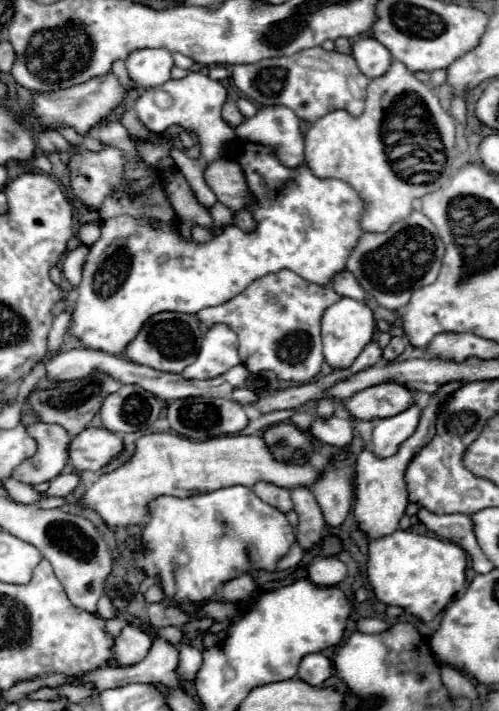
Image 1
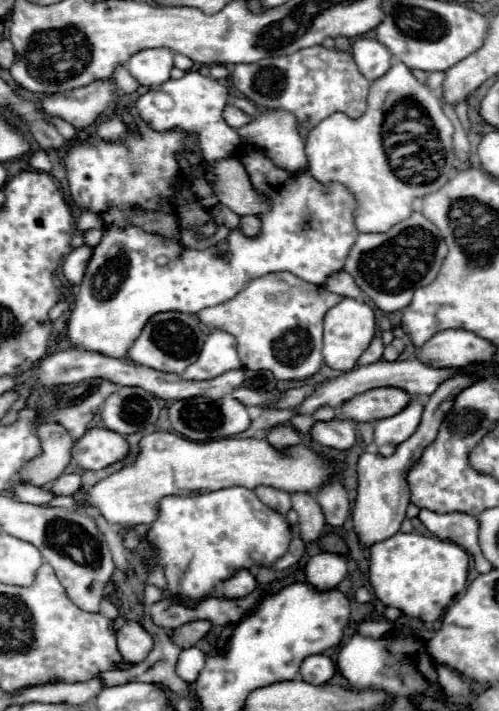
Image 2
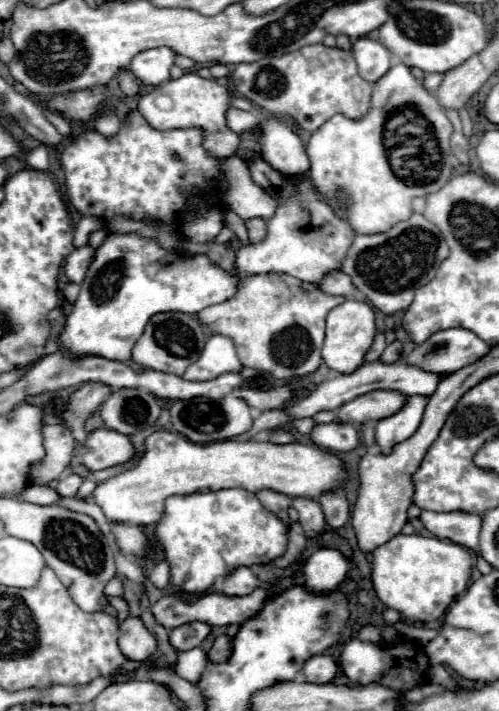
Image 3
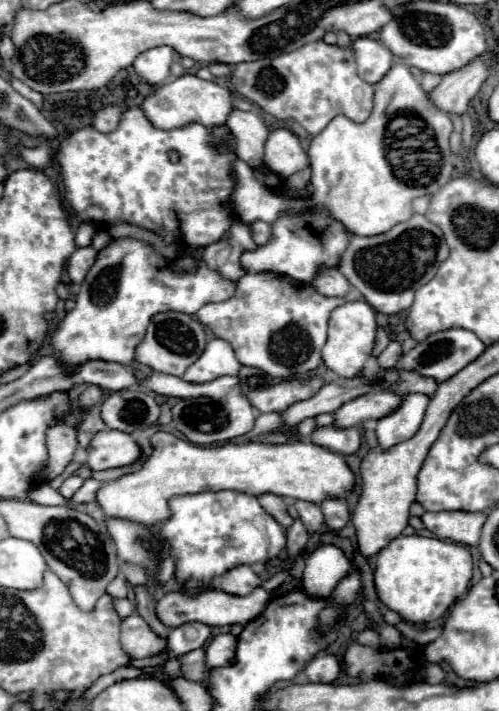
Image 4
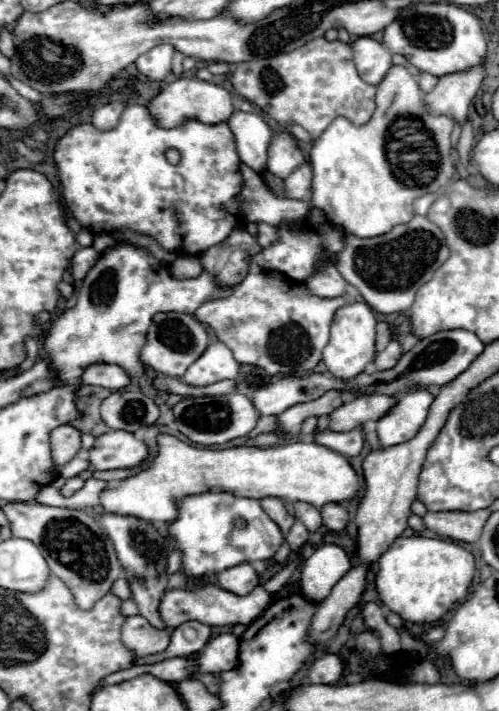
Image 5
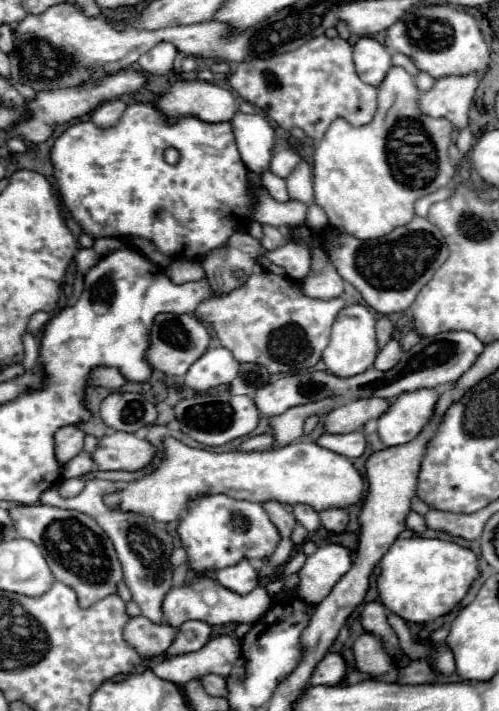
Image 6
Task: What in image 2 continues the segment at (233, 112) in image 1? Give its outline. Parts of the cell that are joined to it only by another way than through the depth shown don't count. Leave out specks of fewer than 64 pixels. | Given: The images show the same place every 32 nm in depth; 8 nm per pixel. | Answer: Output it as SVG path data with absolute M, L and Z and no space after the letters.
M232 104L224 110L224 120L226 120L226 124L228 124L230 128L234 128L234 130L240 130L242 126L248 126L254 118L256 118L256 116L246 114L246 112L238 110L238 108L232 106Z

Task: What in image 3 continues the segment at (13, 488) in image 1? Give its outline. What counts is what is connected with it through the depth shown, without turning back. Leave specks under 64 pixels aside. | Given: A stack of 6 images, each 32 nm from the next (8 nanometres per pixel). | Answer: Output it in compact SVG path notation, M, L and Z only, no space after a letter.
M30 484L28 488L24 488L24 496L20 496L22 500L28 500L32 504L58 504L62 500L62 496L50 488L50 486L38 486L38 484Z

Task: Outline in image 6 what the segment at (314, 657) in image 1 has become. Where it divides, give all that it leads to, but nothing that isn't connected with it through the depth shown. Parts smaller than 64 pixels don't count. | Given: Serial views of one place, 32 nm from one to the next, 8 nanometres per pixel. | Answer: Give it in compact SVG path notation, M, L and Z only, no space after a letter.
M328 652L316 666L310 684L312 686L338 686L346 676L346 660L338 652Z

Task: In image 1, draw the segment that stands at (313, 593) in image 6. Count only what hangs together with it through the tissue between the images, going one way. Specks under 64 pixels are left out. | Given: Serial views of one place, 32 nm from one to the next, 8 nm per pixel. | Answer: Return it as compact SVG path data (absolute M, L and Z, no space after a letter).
M316 556L308 566L308 580L316 586L330 588L346 578L346 564L336 556Z

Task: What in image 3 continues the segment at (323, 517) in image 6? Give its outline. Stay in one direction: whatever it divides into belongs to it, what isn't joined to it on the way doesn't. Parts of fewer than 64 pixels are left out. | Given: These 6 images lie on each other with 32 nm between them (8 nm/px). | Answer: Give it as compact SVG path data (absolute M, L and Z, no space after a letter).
M328 492L320 498L320 506L324 510L324 518L326 524L332 528L342 528L348 518L350 518L350 510L348 510L348 500L342 492Z

